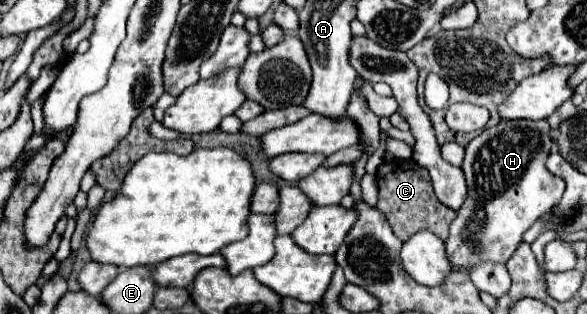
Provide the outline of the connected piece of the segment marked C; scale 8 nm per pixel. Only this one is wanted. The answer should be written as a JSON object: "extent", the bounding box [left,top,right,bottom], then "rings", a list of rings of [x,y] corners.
{"extent":[376,159,456,241],"rings":[[[394,159],[390,163],[384,163],[378,169],[376,177],[378,177],[378,187],[380,187],[376,209],[386,215],[396,237],[400,237],[402,241],[408,241],[414,233],[418,233],[422,229],[438,235],[440,239],[448,237],[448,227],[456,219],[456,211],[442,205],[436,199],[432,181],[430,181],[426,169],[418,167],[412,159],[408,159],[408,161]]]}

